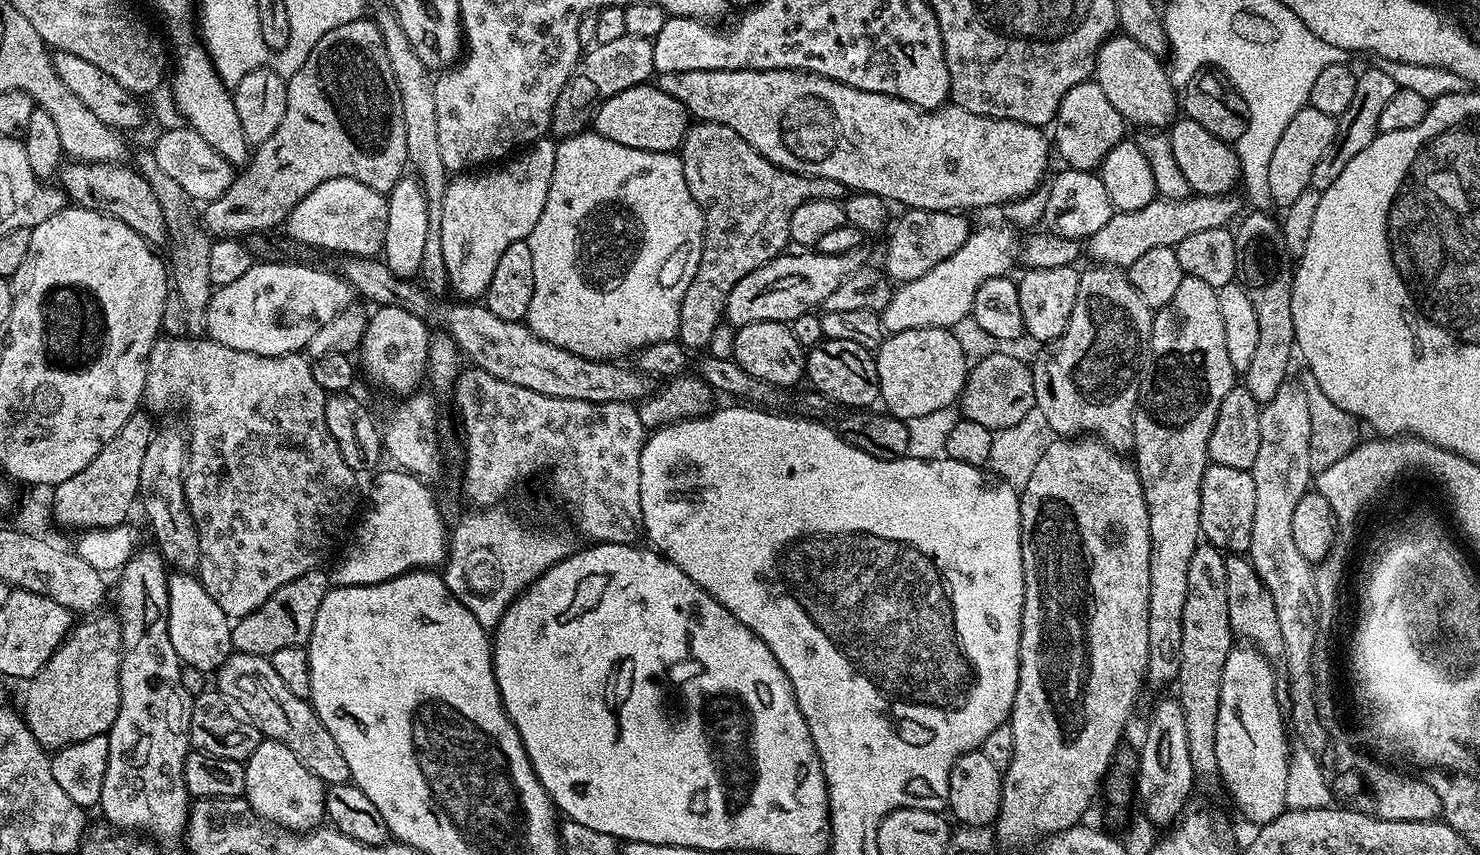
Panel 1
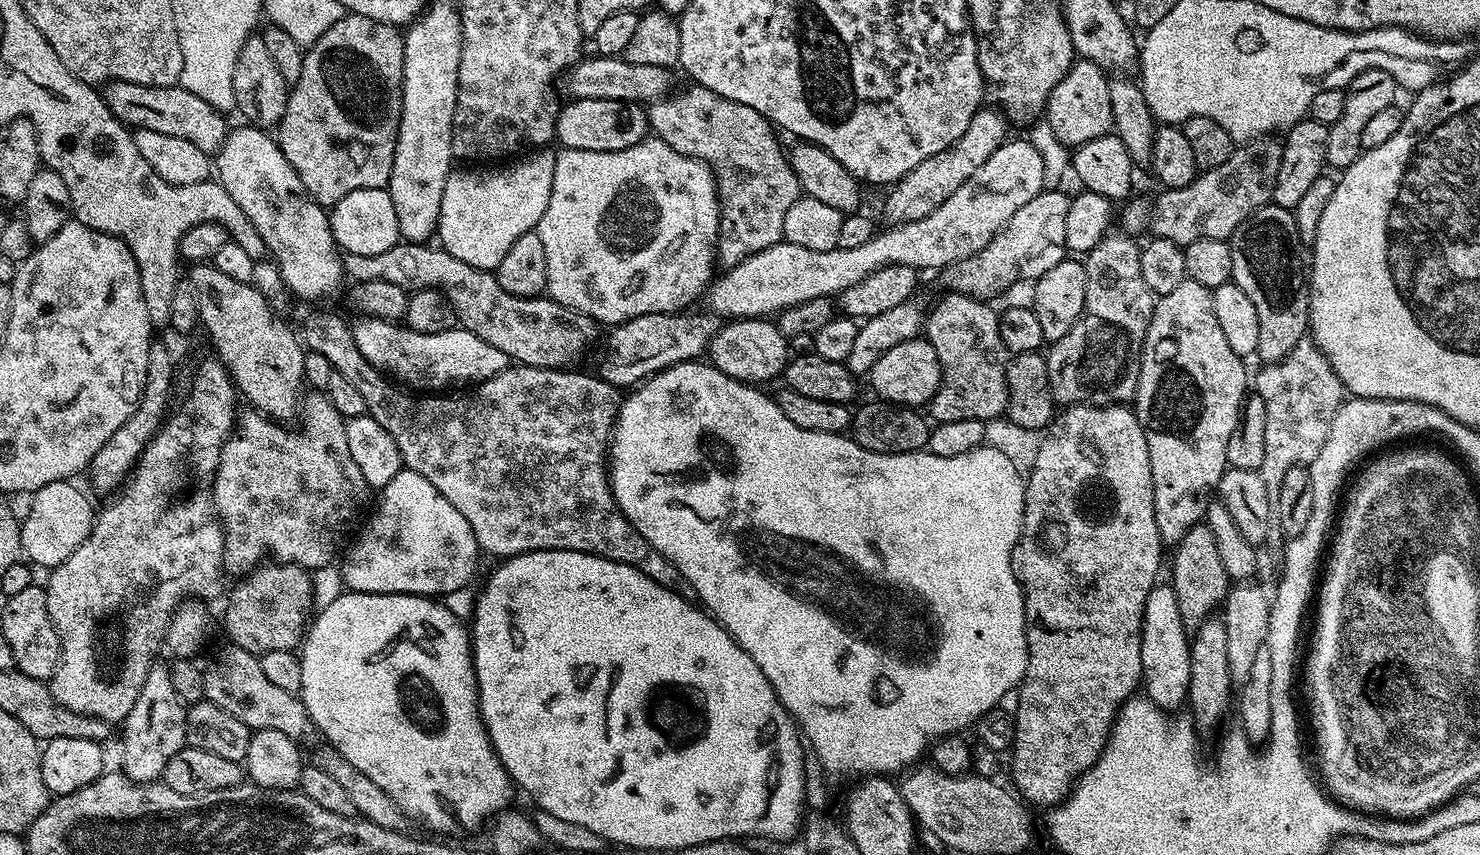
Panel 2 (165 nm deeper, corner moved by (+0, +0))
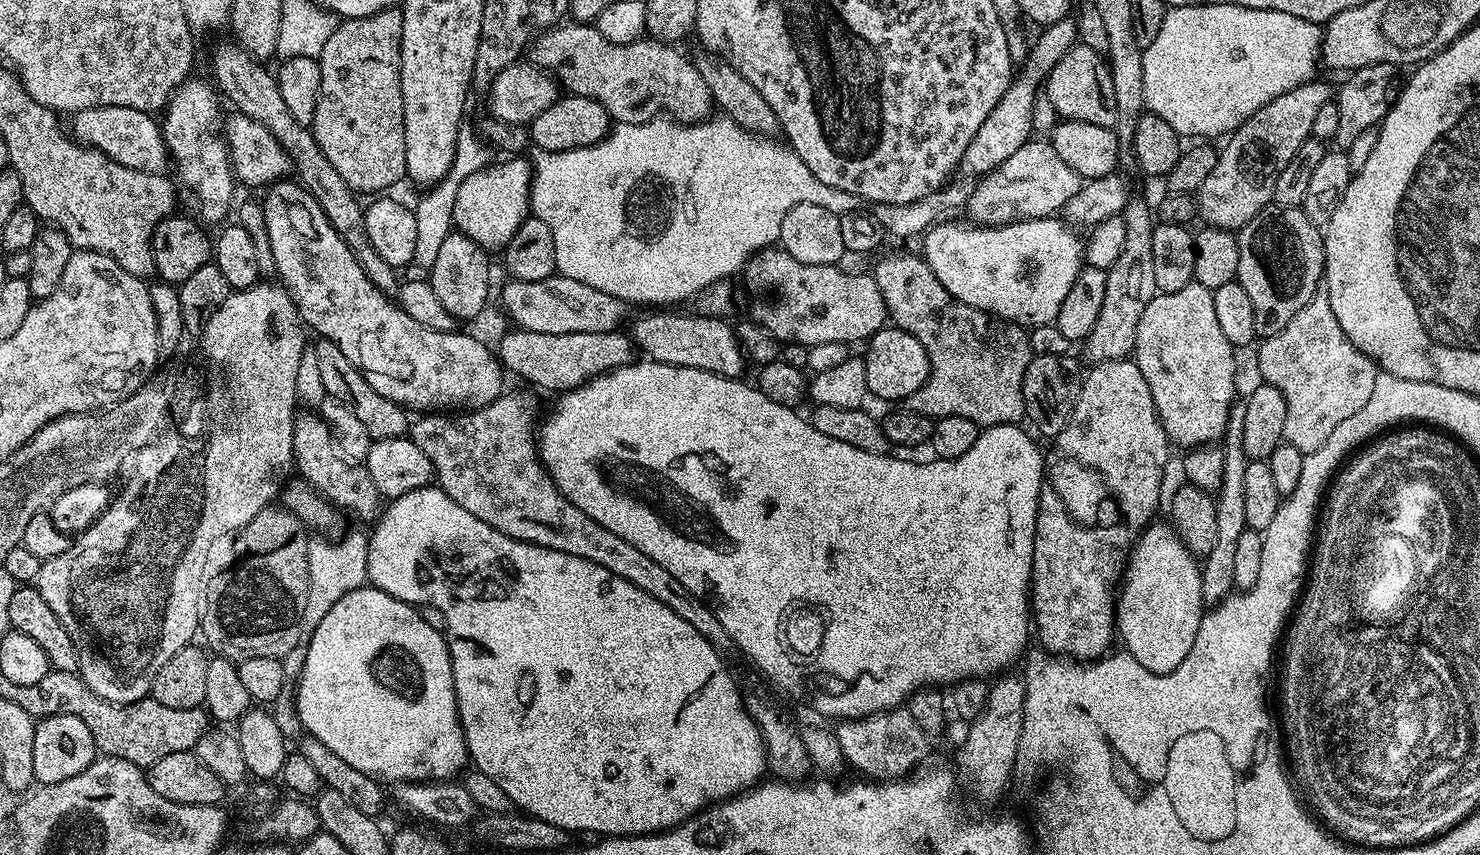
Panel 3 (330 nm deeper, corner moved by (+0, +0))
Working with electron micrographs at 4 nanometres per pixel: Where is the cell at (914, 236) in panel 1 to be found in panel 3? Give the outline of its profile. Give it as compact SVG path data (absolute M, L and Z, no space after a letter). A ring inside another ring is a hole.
M779 246L761 248L753 252L742 269L744 292L748 295L747 315L758 326L766 329L775 340L784 344L801 344L807 348L822 342L842 342L855 345L855 340L867 342L889 319L888 307L878 290L875 275L863 276L860 272L843 272L835 264L803 264Z

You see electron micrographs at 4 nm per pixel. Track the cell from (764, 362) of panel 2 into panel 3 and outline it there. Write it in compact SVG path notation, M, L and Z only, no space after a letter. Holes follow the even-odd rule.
M652 310L649 316L644 316L630 329L633 343L650 360L657 360L660 364L673 364L683 368L697 368L713 372L719 376L741 375L746 353L740 346L740 339L736 336L736 329L724 318L717 318L707 314L696 316L679 316L676 310Z

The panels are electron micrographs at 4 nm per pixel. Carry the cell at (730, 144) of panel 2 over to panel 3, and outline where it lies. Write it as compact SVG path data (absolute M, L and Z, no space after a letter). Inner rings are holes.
M561 22L555 28L540 33L530 45L531 63L551 74L565 93L589 96L604 107L613 121L620 124L644 124L661 114L667 114L673 121L682 124L698 124L713 115L710 86L702 82L702 74L698 74L695 63L691 59L687 60L676 49L679 47L669 46L665 41L655 38L615 44L606 42L606 38L602 38L602 34L598 34L598 30L591 23L568 23Z

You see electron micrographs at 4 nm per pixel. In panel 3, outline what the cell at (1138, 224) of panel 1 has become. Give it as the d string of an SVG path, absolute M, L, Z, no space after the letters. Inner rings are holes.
M1313 78L1294 90L1286 90L1286 94L1278 94L1274 102L1266 102L1266 106L1258 109L1227 137L1228 145L1219 149L1214 174L1202 182L1198 193L1199 219L1214 228L1239 230L1250 218L1269 207L1273 203L1278 174L1282 174L1290 158L1298 154L1298 146L1310 139L1318 110L1333 100L1334 88L1323 84L1320 78Z

